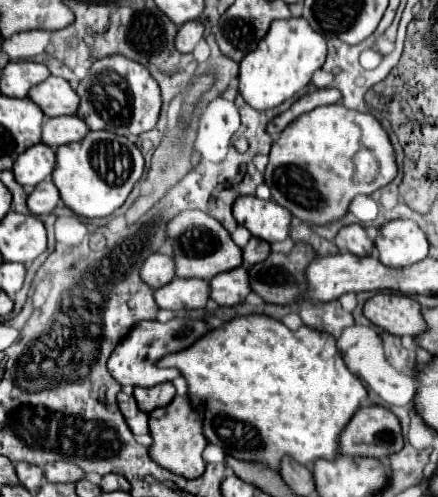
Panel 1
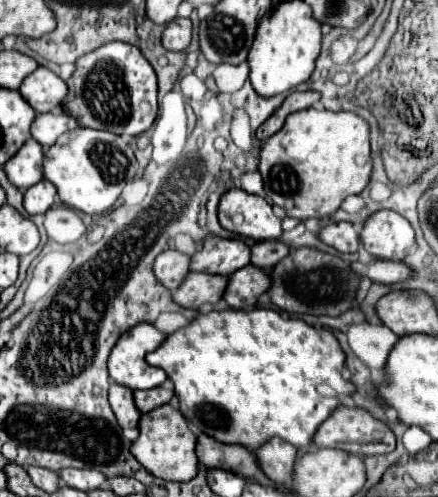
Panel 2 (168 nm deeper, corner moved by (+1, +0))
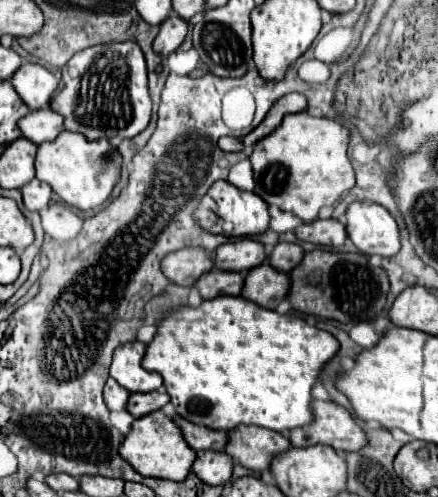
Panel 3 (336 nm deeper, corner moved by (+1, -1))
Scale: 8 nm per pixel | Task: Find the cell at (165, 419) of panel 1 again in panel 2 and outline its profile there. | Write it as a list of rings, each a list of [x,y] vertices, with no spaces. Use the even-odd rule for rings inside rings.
[[[171,405],[157,407],[151,413],[141,415],[139,419],[139,437],[131,445],[133,457],[151,473],[165,481],[187,481],[197,475],[197,455],[195,455],[195,443],[197,437],[189,431],[187,419],[179,413],[179,409],[173,409]]]

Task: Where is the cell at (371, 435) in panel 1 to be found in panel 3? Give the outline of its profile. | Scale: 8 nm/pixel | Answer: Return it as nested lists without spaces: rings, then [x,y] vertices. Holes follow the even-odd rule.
[[[313,402],[313,424],[309,428],[297,428],[289,434],[295,448],[307,448],[315,444],[325,444],[337,452],[357,452],[367,446],[367,436],[363,428],[353,420],[353,416],[335,402]]]

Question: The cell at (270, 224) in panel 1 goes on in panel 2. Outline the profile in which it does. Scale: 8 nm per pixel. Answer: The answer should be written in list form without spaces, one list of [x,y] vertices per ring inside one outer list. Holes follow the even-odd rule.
[[[229,189],[221,199],[217,207],[219,223],[221,227],[239,233],[243,237],[251,237],[255,241],[267,241],[267,239],[279,239],[281,235],[281,219],[273,213],[273,207],[259,195],[245,193],[243,189]]]

